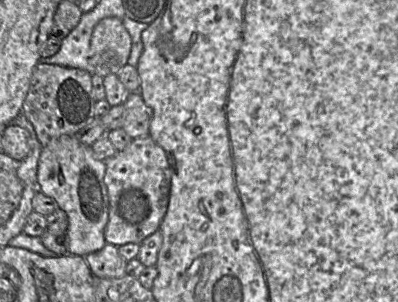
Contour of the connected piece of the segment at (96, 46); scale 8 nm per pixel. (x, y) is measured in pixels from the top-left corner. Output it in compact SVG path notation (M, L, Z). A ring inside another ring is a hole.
M106 17L95 26L90 43L90 57L95 74L118 74L128 64L132 48L130 34L121 19Z

